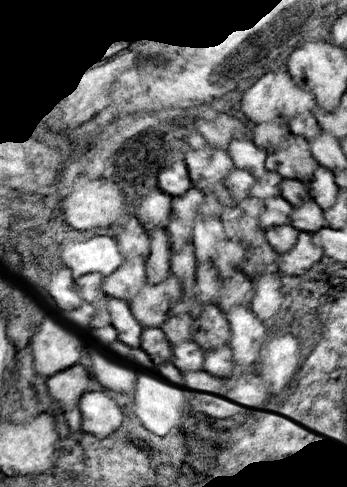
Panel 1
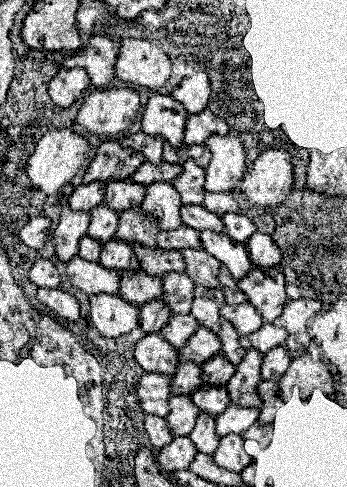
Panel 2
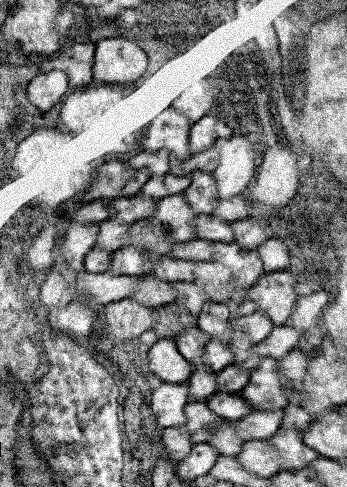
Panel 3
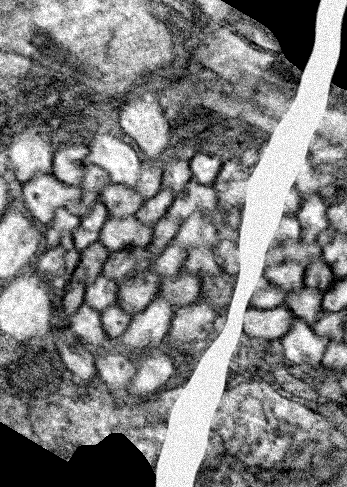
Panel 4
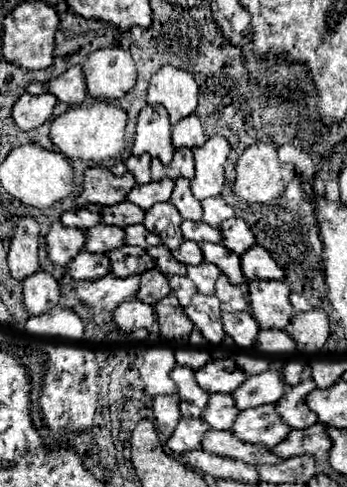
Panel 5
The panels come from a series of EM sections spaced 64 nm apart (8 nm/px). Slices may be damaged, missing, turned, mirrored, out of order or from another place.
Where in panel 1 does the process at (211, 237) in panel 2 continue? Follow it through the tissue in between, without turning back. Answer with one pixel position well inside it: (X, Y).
(180, 224)

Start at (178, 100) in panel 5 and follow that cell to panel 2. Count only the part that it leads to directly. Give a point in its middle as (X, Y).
(194, 94)

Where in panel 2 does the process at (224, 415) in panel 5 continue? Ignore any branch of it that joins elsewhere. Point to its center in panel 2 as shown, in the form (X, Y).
(204, 436)

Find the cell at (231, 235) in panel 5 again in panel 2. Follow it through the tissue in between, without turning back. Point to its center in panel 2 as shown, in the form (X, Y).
(239, 227)

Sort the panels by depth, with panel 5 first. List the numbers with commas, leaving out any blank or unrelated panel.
5, 1, 4, 3, 2

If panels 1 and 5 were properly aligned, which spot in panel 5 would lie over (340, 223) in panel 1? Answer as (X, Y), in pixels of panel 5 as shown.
(172, 380)

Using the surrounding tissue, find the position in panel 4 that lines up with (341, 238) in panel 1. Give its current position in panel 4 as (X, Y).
(306, 339)

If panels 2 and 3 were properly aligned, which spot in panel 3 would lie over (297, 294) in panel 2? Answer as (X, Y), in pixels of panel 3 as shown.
(302, 291)

